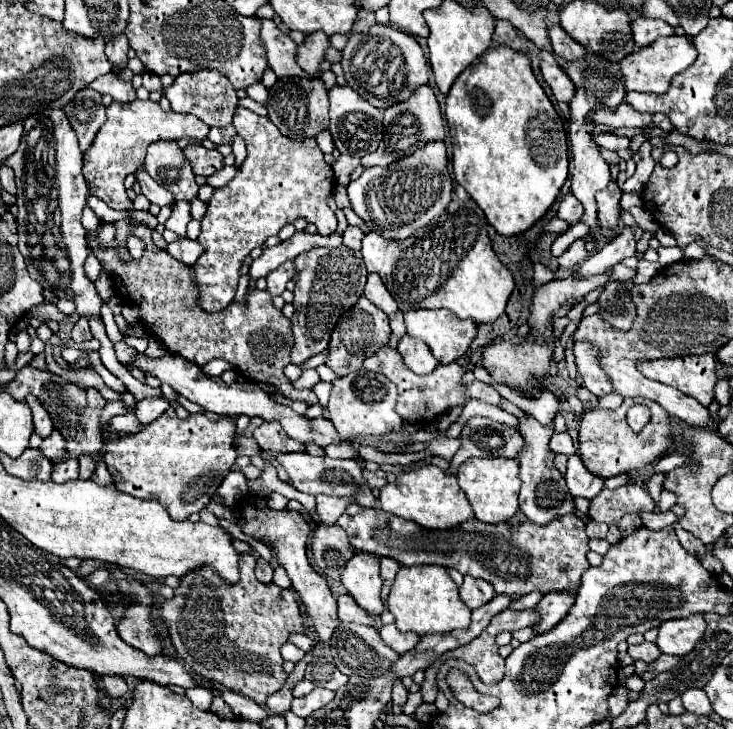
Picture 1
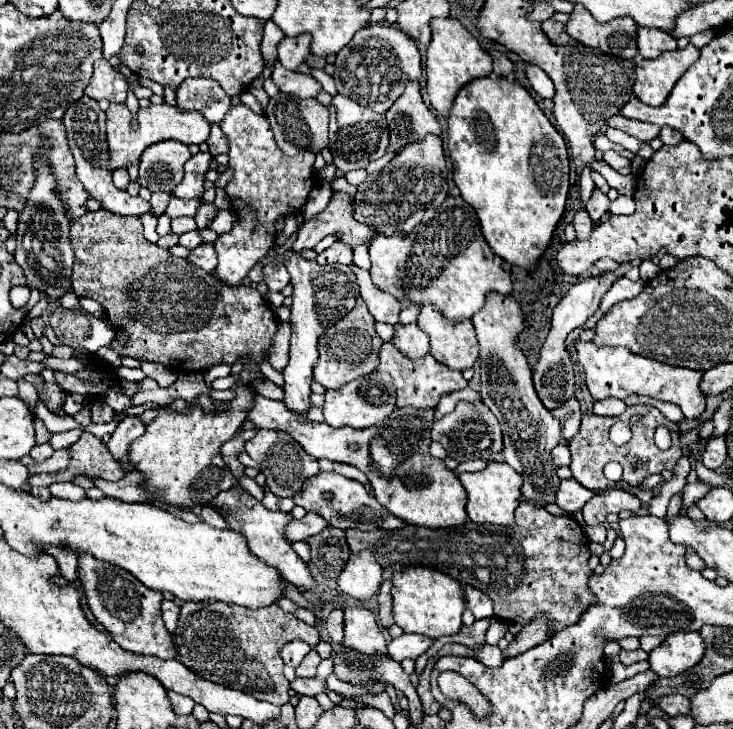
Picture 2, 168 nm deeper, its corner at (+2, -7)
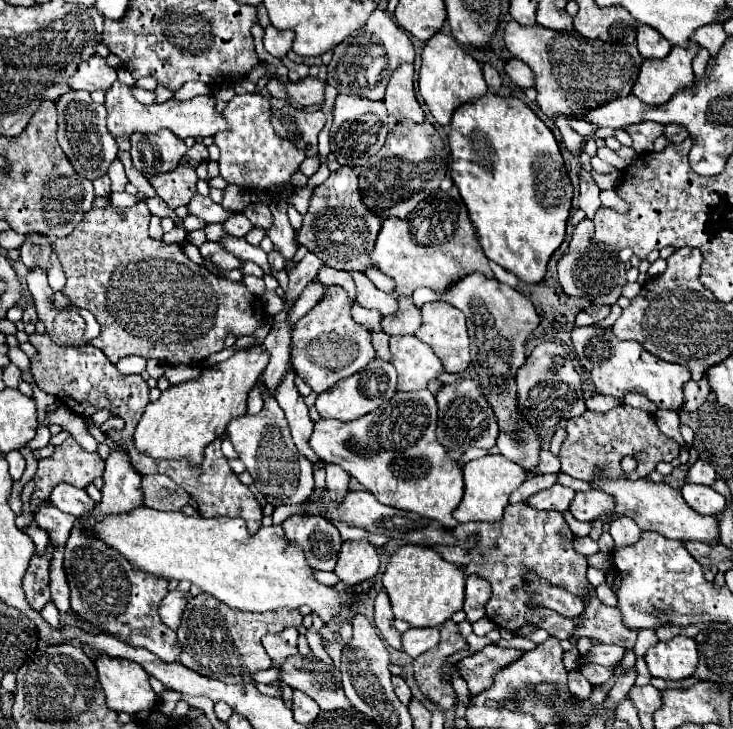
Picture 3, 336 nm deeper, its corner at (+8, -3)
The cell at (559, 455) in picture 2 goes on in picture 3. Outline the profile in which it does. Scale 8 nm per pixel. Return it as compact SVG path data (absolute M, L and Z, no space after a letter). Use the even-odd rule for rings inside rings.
M543 449L539 453L537 469L533 469L533 475L545 475L545 473L559 473L559 459L549 449Z

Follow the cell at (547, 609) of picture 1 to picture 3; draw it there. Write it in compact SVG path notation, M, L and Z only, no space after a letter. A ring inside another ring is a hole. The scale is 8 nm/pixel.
M487 645L479 653L461 659L457 663L457 669L459 675L467 681L469 701L473 701L477 693L489 689L493 685L495 673L499 673L503 667L517 661L521 655L523 651L519 649L501 649L497 645Z

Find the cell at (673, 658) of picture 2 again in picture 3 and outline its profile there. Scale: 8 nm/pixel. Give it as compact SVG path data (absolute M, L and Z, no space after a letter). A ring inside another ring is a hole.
M677 635L667 643L653 645L645 655L653 677L665 681L681 681L693 677L697 667L697 645L691 637Z

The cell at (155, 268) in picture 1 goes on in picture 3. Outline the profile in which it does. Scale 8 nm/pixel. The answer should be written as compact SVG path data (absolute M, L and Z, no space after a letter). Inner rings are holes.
M135 203L123 211L115 207L91 207L71 235L53 243L67 275L63 295L69 297L73 307L89 309L101 325L99 337L89 343L101 349L111 363L117 363L127 355L139 355L145 359L159 359L169 365L197 365L211 353L219 353L223 349L229 331L237 337L255 333L255 329L265 321L263 301L249 293L243 283L221 279L193 263L181 245L167 245L151 239L147 231L149 219L151 213L145 203Z

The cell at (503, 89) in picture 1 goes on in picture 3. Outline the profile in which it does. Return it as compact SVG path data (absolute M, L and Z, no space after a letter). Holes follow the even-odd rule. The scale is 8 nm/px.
M487 93L483 99L461 105L451 119L451 179L467 205L475 235L489 261L511 271L525 283L539 283L547 263L565 239L573 187L551 129L519 99Z

